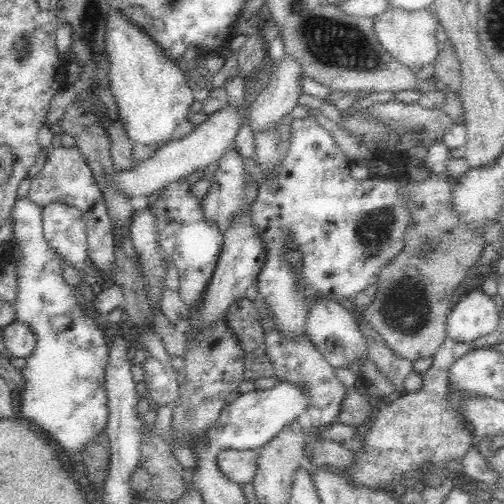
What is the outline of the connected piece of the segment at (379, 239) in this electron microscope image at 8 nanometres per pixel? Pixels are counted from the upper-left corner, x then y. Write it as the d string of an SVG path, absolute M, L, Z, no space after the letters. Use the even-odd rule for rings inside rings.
M314 117L295 118L289 125L288 152L279 164L279 173L259 185L258 196L251 204L247 217L266 249L266 264L255 280L259 299L264 299L276 327L286 337L298 337L307 333L307 295L316 299L328 297L336 303L342 302L342 298L353 300L359 292L376 282L376 275L404 248L404 234L411 222L404 189L398 179L370 176L368 179L355 180L350 175L353 161L342 153L332 134L319 125ZM288 244L297 248L302 257L304 282L300 288L295 288L295 270L285 260Z

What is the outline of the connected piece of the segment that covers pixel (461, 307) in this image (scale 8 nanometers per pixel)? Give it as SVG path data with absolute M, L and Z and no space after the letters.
M467 290L462 295L458 295L447 314L447 337L469 346L484 342L500 323L500 311L496 306L493 298L480 290Z

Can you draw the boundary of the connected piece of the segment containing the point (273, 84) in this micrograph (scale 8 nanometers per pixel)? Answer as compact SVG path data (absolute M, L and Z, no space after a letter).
M287 54L274 64L267 86L248 106L248 121L253 132L278 126L280 120L292 112L299 94L303 92L302 77L300 63Z

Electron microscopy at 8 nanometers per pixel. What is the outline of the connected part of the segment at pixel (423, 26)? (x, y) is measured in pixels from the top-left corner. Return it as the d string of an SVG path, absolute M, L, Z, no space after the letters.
M388 8L382 14L373 17L374 32L378 42L396 58L400 64L410 71L418 73L423 67L437 60L439 54L436 31L439 20L430 9L404 10L403 8Z

